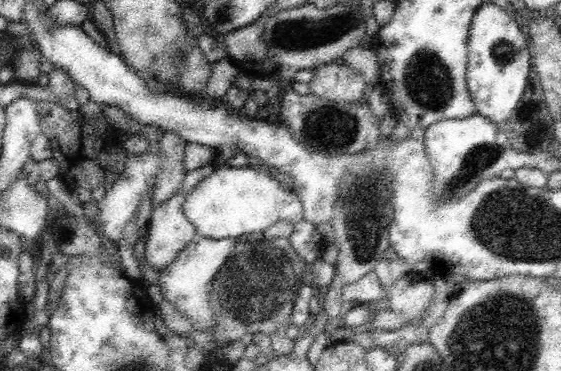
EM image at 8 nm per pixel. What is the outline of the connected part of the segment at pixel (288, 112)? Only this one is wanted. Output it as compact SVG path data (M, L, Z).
M294 89L286 92L277 102L284 121L294 139L304 148L317 150L326 155L358 154L376 146L380 138L382 121L372 112L372 108L364 98L355 103L334 102L314 93L299 94Z

